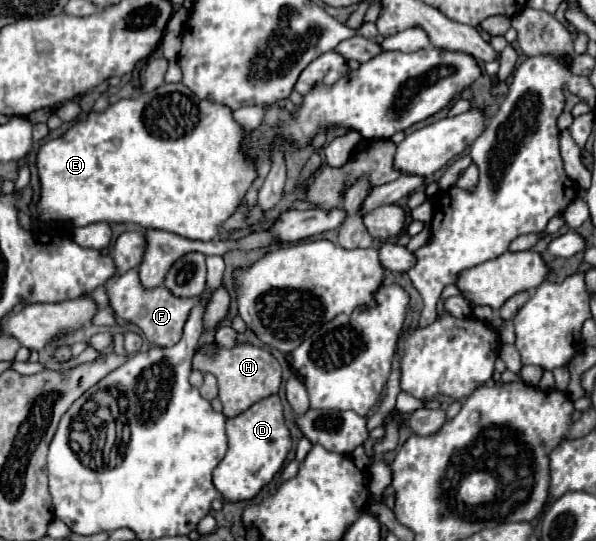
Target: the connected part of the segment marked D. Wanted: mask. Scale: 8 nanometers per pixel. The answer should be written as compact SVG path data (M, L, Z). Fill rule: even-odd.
M278 395L266 397L254 403L248 411L240 413L226 421L228 435L228 451L226 457L214 469L216 473L216 489L224 495L226 501L242 501L252 499L272 477L282 469L282 463L292 449L292 437L284 423L282 403Z

